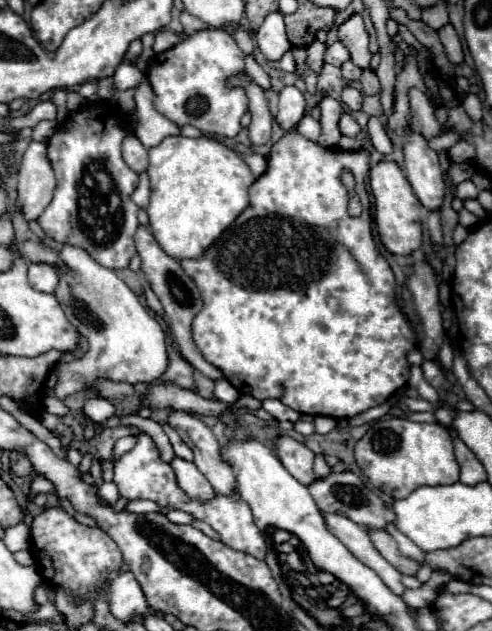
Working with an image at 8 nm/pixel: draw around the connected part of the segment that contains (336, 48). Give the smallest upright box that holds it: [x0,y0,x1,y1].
[324,41,350,65]

